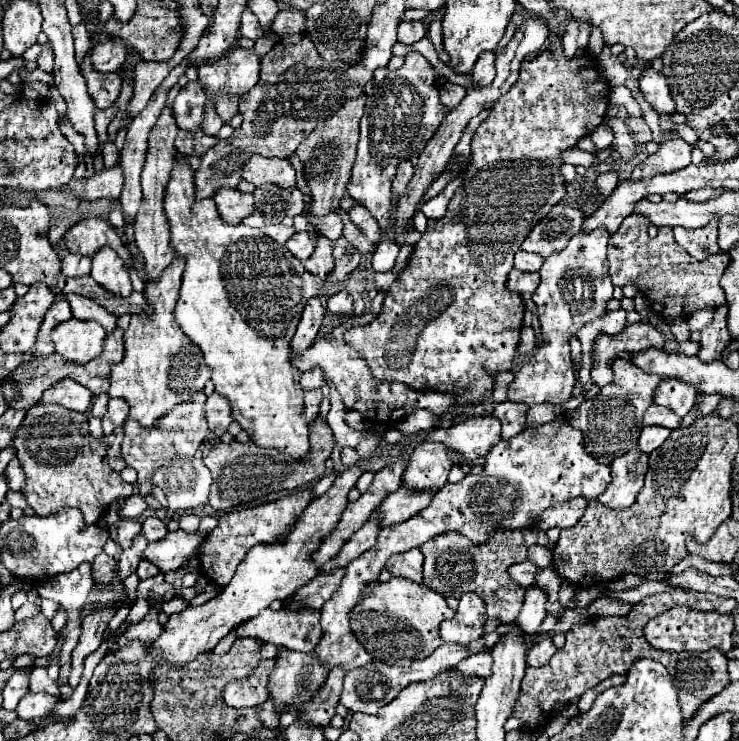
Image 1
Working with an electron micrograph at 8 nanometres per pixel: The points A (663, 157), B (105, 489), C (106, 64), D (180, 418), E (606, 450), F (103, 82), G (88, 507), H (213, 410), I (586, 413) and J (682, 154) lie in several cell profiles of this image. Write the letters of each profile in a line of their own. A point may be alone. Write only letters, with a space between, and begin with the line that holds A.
A J
B G
C
D
E I
F
H

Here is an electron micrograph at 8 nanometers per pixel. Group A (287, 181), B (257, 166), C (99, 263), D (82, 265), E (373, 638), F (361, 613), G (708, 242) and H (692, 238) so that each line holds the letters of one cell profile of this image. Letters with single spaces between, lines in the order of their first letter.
A B
C
D
E F
G H

